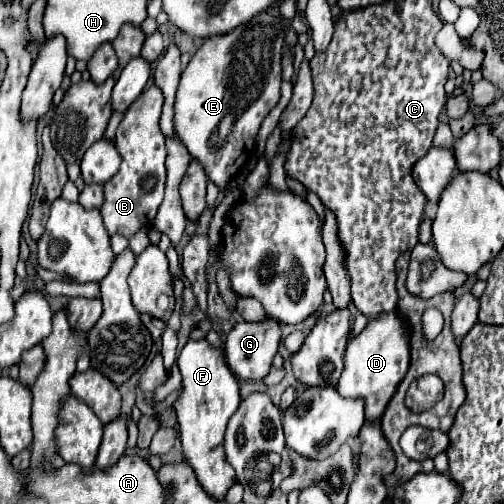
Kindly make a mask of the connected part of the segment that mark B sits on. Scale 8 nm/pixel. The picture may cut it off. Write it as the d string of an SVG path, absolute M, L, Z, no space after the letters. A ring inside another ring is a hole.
M146 88L142 96L138 96L138 100L134 100L134 104L126 110L116 130L116 146L122 154L122 164L112 180L104 184L104 204L100 208L106 230L112 236L120 234L124 238L130 238L138 228L150 226L150 220L154 220L154 212L158 212L158 206L162 204L166 182L166 146L160 132L162 104L164 96L160 88Z

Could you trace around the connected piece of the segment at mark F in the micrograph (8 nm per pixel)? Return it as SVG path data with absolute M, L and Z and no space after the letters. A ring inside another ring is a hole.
M208 340L188 342L182 348L176 364L182 374L182 394L174 402L174 410L178 416L184 460L186 464L192 466L204 492L212 496L214 500L224 502L226 492L236 482L236 472L226 462L226 456L224 456L224 432L226 432L226 424L230 416L240 406L238 380L230 372L222 352L212 348Z

